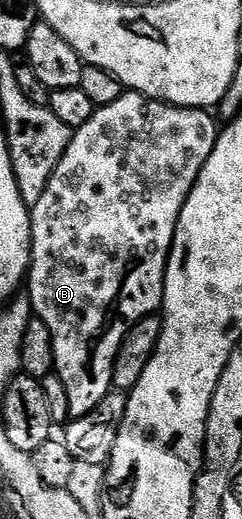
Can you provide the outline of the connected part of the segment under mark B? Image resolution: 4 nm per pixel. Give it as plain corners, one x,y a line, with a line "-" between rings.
124,93
116,101
112,101
112,105
97,108
91,119
73,132
67,151
56,165
40,201
33,205
30,212
28,298
33,314
40,321
44,321
44,325
48,325
48,333
52,333
54,338
54,370
60,381
64,381
71,419
79,419
84,417
84,413
92,413
92,409
96,409
96,405
100,405
100,401
104,401
104,397
110,394
114,386
114,358
131,325
144,317
161,312
166,288
166,262
174,244
178,218
184,209
184,201
188,201
188,193
192,193
200,177
200,169
204,169
216,145
219,134
219,120
209,110
201,107
173,107
171,103
161,103
146,95

